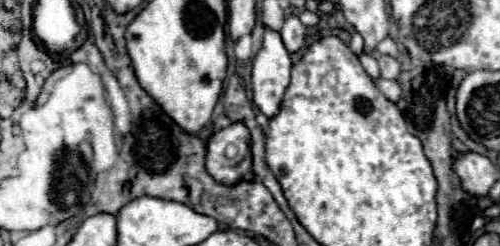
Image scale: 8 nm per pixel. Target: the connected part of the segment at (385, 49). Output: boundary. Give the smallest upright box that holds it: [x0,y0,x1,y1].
[377,37,399,57]

